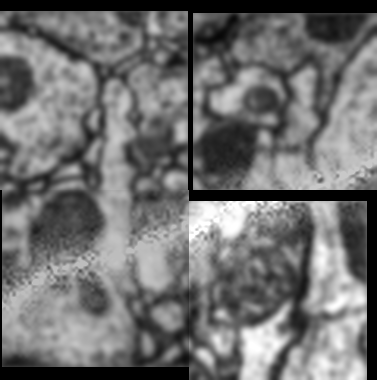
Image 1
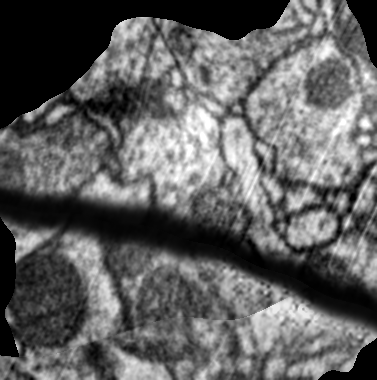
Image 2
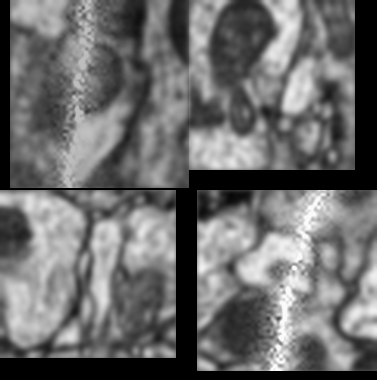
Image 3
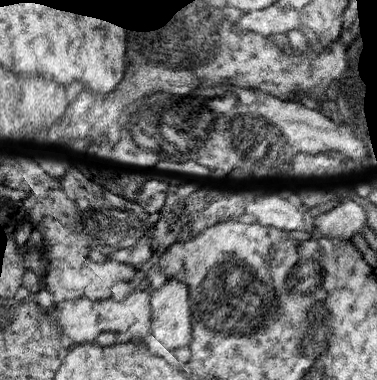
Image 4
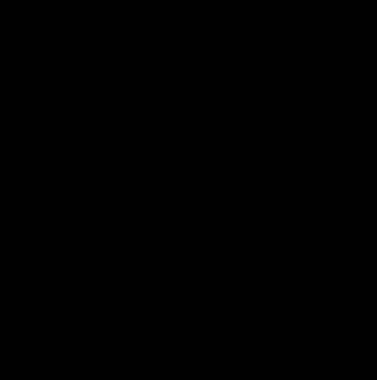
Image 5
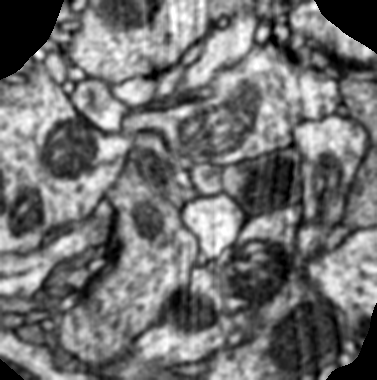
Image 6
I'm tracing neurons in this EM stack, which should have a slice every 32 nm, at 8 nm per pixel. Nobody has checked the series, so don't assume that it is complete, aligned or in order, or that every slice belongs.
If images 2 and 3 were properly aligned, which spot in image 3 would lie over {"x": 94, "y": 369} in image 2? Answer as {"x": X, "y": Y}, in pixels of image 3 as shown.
{"x": 141, "y": 121}

